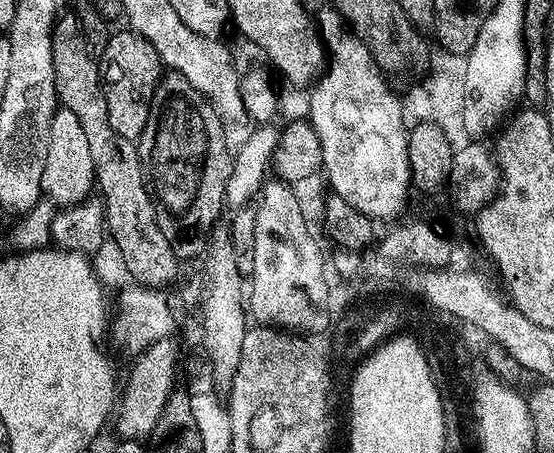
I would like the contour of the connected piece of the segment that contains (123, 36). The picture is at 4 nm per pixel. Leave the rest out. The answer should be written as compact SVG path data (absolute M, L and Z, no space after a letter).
M124 28L110 33L107 48L100 55L101 81L105 84L107 96L107 117L111 120L111 128L119 132L119 136L127 136L127 140L137 142L143 128L147 128L147 116L151 112L151 100L155 96L155 88L161 83L163 63L159 52L142 34L132 28Z

